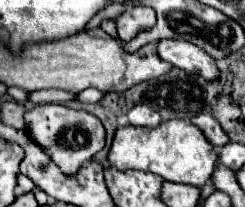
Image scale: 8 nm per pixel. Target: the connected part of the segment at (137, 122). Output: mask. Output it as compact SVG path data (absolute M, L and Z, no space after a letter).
M136 104L128 114L128 122L132 126L144 126L144 128L154 128L158 126L162 120L160 120L160 114L154 112L152 108L144 106L144 104Z

